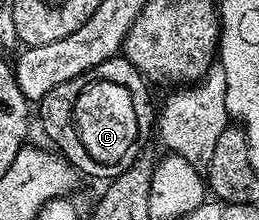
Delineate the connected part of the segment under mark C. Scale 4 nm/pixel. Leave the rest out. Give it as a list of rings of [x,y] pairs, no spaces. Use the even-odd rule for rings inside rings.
[[[103,76],[103,84],[99,86],[95,78],[95,88],[83,94],[83,98],[77,96],[75,104],[71,104],[69,112],[73,140],[69,144],[79,144],[83,150],[89,150],[93,154],[93,162],[107,166],[107,168],[120,168],[122,172],[129,170],[133,162],[141,155],[141,120],[139,110],[135,108],[135,96],[129,90],[129,84],[121,82],[107,82]]]

